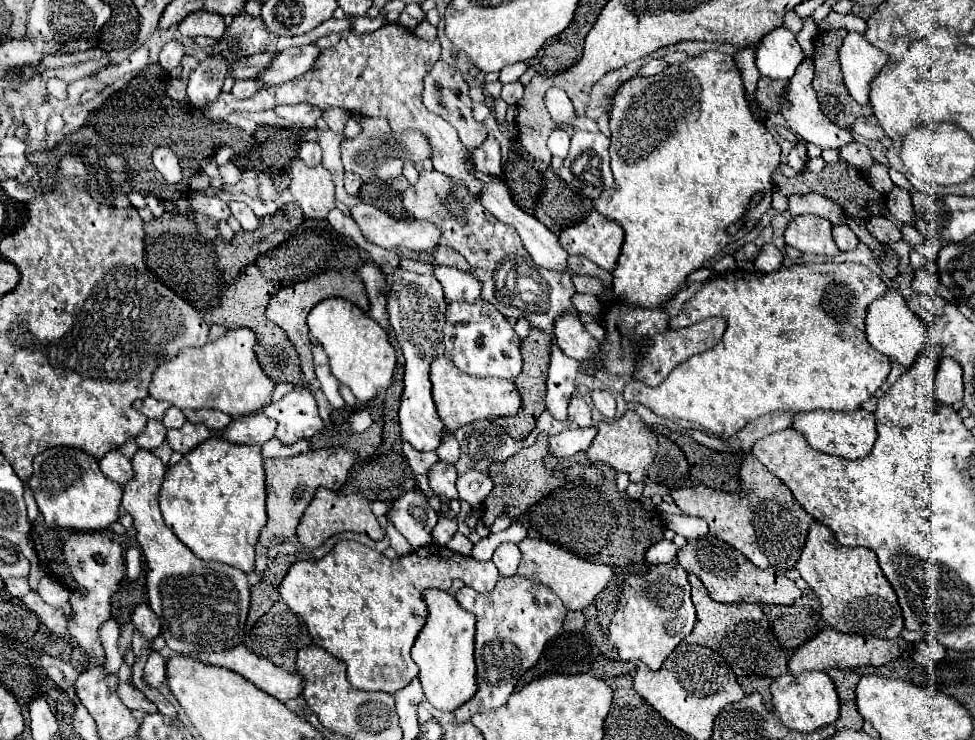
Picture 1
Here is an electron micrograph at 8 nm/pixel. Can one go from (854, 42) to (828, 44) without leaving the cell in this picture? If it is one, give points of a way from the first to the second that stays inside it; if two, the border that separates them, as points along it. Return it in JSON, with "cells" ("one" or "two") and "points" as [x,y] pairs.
{"cells":"two","points":[[848,33],[838,51],[843,82],[849,94],[861,106],[870,105]]}

